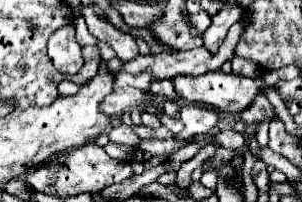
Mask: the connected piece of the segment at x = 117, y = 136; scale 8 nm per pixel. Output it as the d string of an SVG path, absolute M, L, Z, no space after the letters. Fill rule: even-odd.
M121 124L121 126L113 128L113 130L111 130L111 134L107 134L107 136L109 136L109 140L111 140L111 142L125 144L125 146L131 146L131 148L135 148L135 144L137 144L137 140L139 140L139 136L137 136L137 134L133 134L133 130L131 130L129 126L125 126L125 124Z

